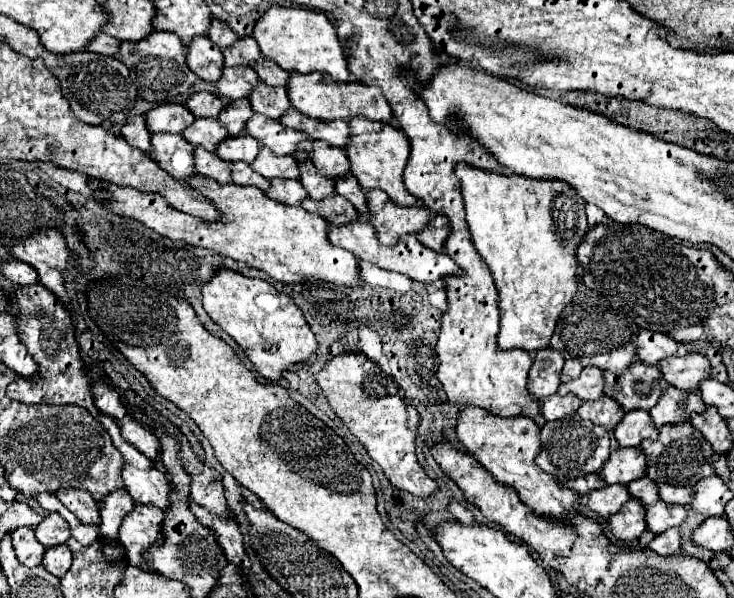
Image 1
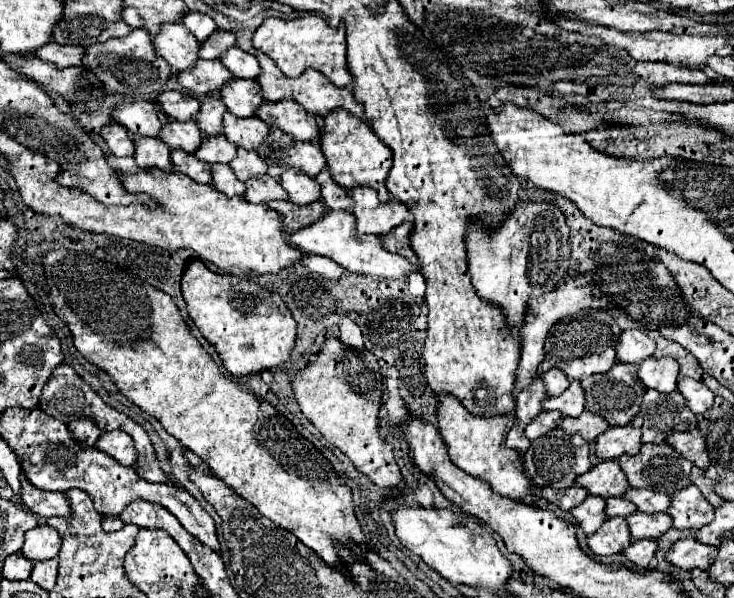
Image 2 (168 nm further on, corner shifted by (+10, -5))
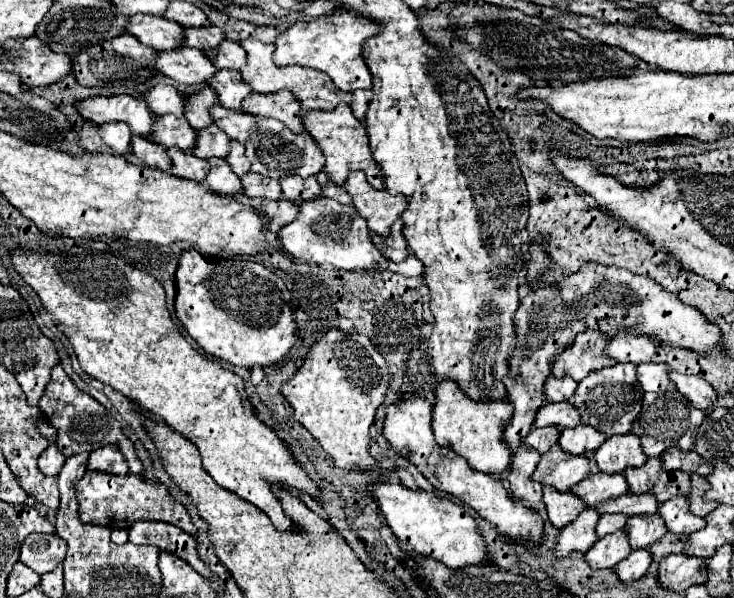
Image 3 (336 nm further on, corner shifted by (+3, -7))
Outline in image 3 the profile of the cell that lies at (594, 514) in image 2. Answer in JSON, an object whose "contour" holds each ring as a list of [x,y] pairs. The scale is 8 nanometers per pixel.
{"contour":[[[584,508],[572,524],[564,526],[556,540],[556,556],[566,556],[574,550],[588,552],[594,546],[594,542],[598,540],[596,536],[598,518],[600,518],[598,510]]]}

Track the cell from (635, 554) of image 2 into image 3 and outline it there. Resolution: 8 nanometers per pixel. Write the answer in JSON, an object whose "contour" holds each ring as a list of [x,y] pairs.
{"contour":[[[634,550],[634,552],[630,552],[628,558],[624,558],[620,564],[616,564],[614,570],[620,580],[632,582],[632,580],[638,580],[640,576],[644,576],[644,572],[650,568],[650,564],[652,564],[650,550]]]}

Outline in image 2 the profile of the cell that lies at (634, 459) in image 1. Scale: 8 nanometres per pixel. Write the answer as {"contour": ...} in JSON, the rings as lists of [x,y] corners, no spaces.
{"contour":[[[617,460],[599,462],[583,476],[577,476],[575,484],[585,488],[591,496],[601,496],[605,500],[611,496],[623,496],[625,490],[629,488],[627,478],[625,478],[623,470],[619,468]]]}

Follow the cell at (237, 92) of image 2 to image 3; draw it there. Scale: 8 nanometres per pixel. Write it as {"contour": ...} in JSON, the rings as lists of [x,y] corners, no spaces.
{"contour":[[[232,70],[216,72],[216,76],[212,76],[208,84],[216,90],[218,102],[228,110],[240,110],[244,98],[252,94],[252,88],[248,86],[248,82],[242,80],[240,72],[232,72]]]}

